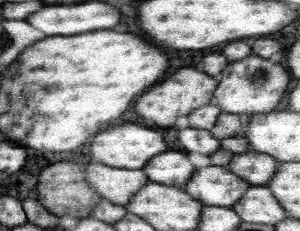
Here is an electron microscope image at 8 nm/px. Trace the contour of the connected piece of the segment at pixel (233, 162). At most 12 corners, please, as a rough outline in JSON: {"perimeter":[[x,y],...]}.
{"perimeter":[[256,151],[234,155],[228,169],[251,185],[273,179],[276,159]]}

